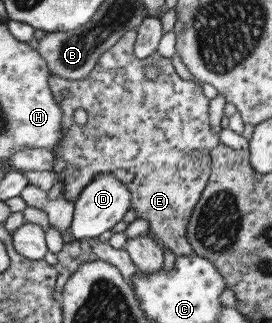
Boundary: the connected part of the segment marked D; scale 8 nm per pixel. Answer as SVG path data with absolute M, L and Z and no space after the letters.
M102 174L94 178L74 201L69 238L98 238L105 231L112 230L117 223L123 221L126 211L131 209L131 198L130 190L112 174Z

